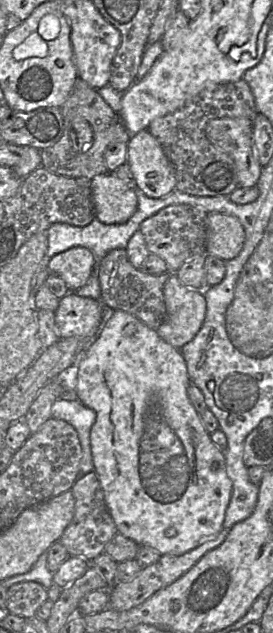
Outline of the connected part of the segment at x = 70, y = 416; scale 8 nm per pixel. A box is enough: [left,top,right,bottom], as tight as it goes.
[51,399,96,476]

